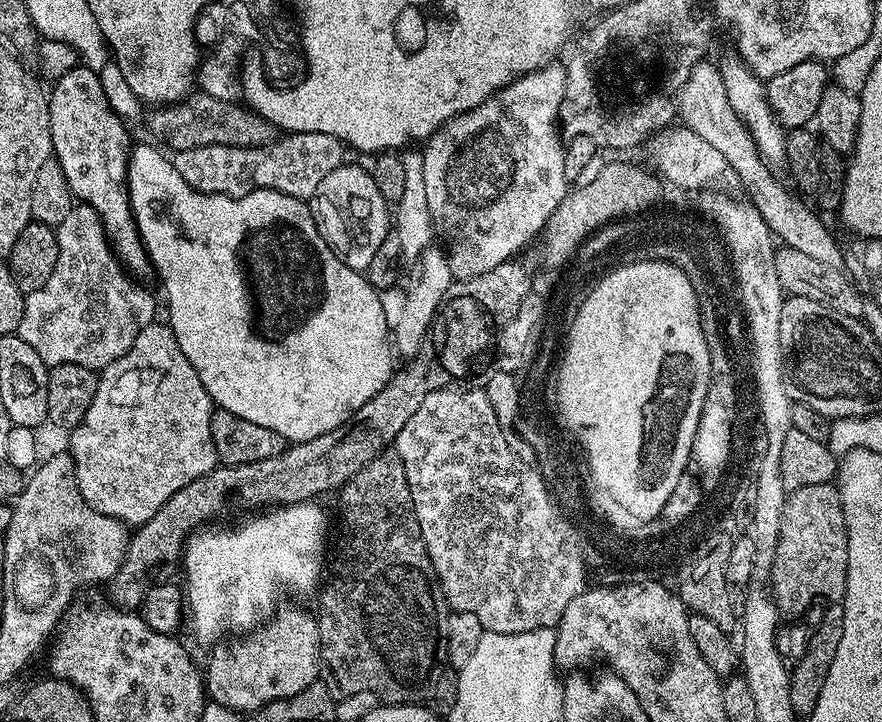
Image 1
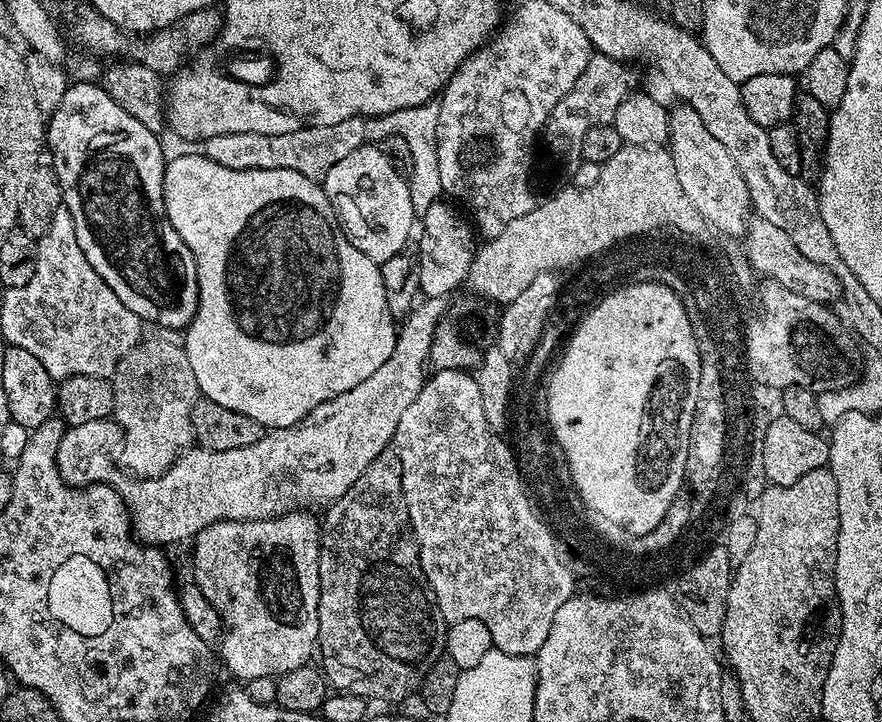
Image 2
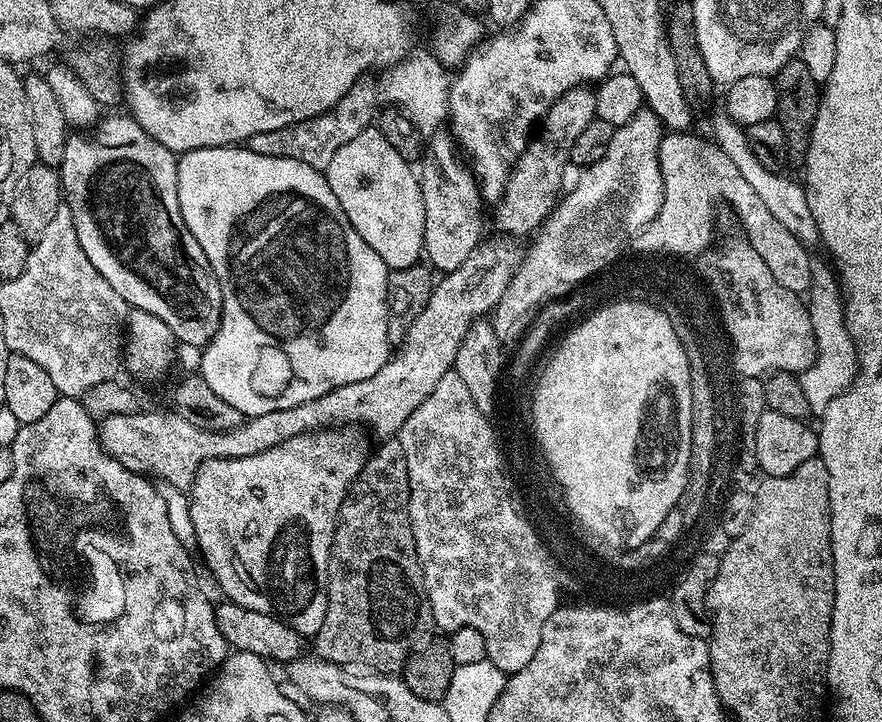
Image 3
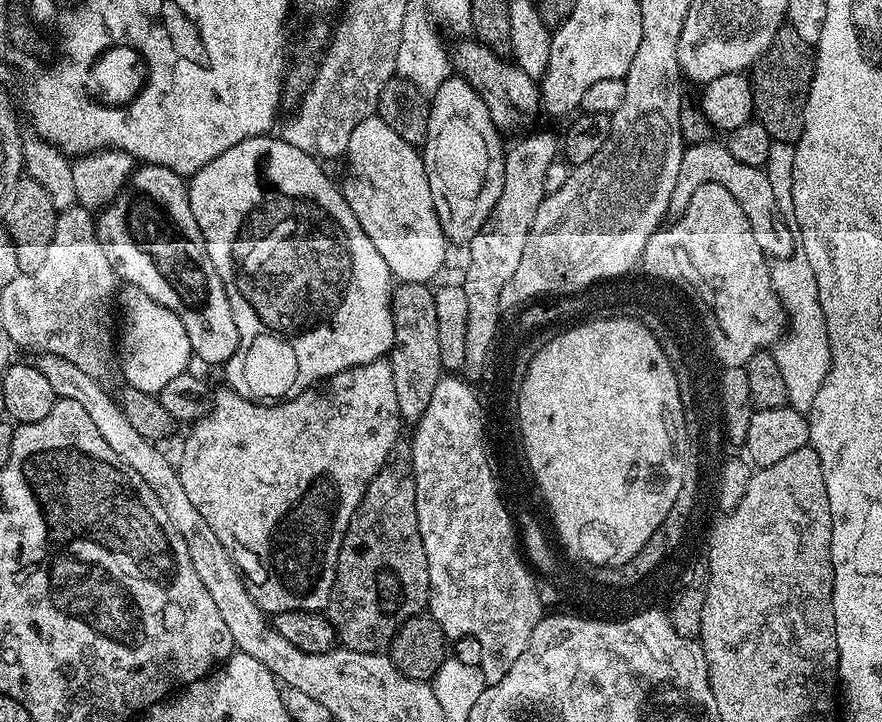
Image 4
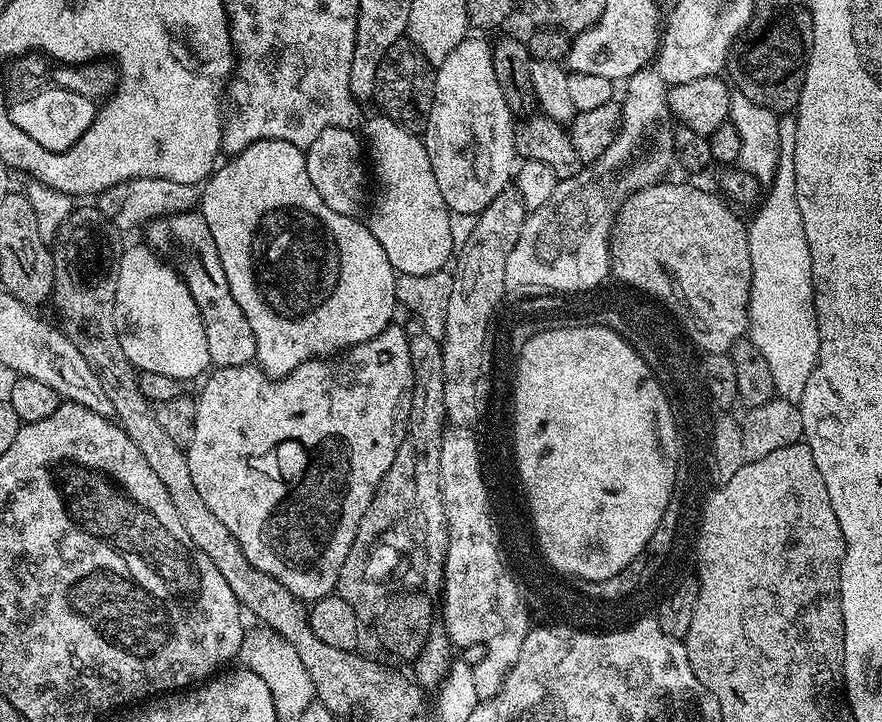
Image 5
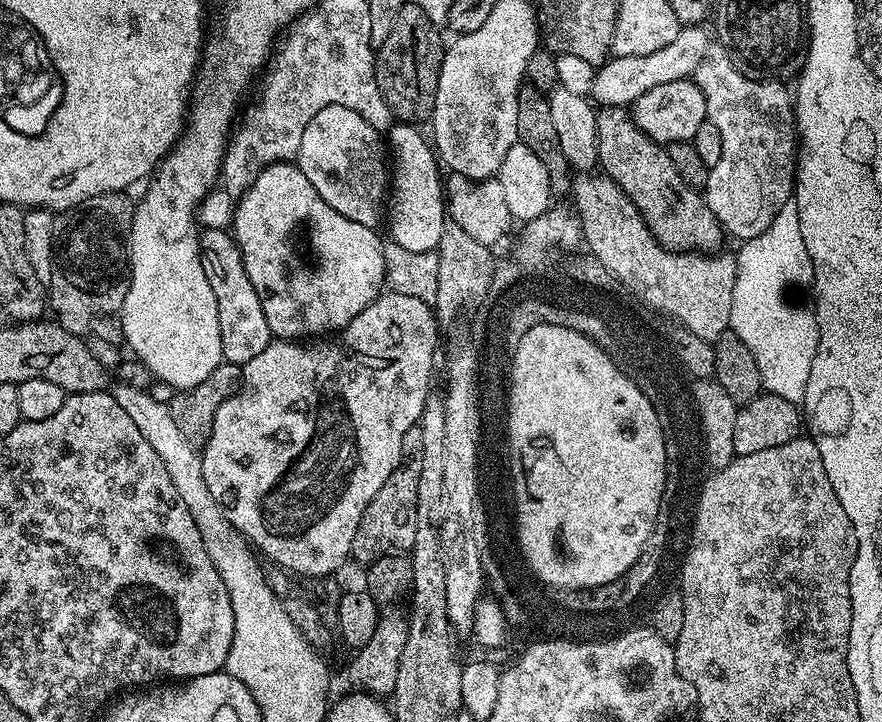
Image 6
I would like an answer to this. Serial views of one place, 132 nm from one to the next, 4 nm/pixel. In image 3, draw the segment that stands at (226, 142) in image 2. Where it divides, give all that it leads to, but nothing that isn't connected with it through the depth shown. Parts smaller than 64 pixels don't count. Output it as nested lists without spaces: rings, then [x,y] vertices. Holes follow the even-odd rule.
[[[361,78],[354,86],[350,86],[350,90],[333,108],[322,115],[290,126],[282,126],[282,130],[254,134],[246,142],[246,146],[258,154],[270,154],[274,158],[294,158],[298,162],[306,162],[306,166],[326,170],[330,166],[330,158],[334,158],[339,148],[346,146],[346,142],[353,138],[358,138],[358,134],[370,127],[377,116],[376,80]]]

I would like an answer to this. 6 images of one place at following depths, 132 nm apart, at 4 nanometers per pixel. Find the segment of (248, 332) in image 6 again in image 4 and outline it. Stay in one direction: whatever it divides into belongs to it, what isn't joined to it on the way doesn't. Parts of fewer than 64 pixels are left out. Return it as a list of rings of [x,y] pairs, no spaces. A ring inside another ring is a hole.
[[[157,164],[137,167],[115,199],[99,209],[94,221],[102,254],[117,277],[178,314],[197,361],[227,364],[240,345],[238,326],[234,326],[234,310],[230,310],[222,278],[206,254],[202,230],[194,222],[185,177]]]

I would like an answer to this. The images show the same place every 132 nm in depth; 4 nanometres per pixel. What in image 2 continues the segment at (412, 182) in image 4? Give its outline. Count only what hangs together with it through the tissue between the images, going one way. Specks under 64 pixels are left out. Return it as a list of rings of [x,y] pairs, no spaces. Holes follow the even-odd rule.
[[[365,142],[361,148],[352,151],[347,158],[341,158],[336,165],[330,166],[330,170],[322,178],[322,187],[334,206],[336,217],[340,219],[340,224],[344,228],[345,234],[350,238],[350,242],[354,242],[354,246],[358,246],[358,250],[362,250],[362,254],[366,254],[366,258],[370,258],[375,264],[382,265],[390,258],[394,258],[394,254],[403,252],[409,247],[408,239],[410,239],[411,236],[413,239],[414,229],[418,224],[418,213],[416,208],[410,202],[410,190],[408,189],[408,182],[405,173],[401,171],[397,165],[393,164],[392,159],[388,157],[388,154],[384,151],[383,147],[377,146],[372,142]]]

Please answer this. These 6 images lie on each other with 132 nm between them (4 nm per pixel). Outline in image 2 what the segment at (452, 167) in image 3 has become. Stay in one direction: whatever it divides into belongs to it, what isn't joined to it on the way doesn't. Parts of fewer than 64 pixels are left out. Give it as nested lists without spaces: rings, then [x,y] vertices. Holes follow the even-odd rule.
[[[437,202],[431,204],[422,214],[422,223],[418,228],[420,290],[428,298],[451,297],[457,291],[455,288],[459,284],[463,285],[468,279],[468,271],[474,255],[474,243],[472,244],[474,232],[469,221],[463,215],[460,217],[455,210],[457,211],[451,203]]]

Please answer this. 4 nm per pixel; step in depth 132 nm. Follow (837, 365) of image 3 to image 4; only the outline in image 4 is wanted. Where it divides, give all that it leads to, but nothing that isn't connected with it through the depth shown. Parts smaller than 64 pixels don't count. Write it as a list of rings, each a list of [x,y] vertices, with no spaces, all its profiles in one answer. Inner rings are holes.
[[[802,254],[787,256],[785,260],[775,261],[771,265],[772,281],[780,301],[784,303],[784,313],[788,316],[788,326],[779,344],[775,345],[774,355],[778,362],[778,371],[786,382],[787,407],[808,413],[814,406],[814,398],[818,398],[818,390],[822,390],[822,382],[826,382],[826,374],[832,361],[830,338],[826,334],[826,318],[822,314],[822,302],[818,302],[818,281],[814,279],[814,270],[810,262]]]

